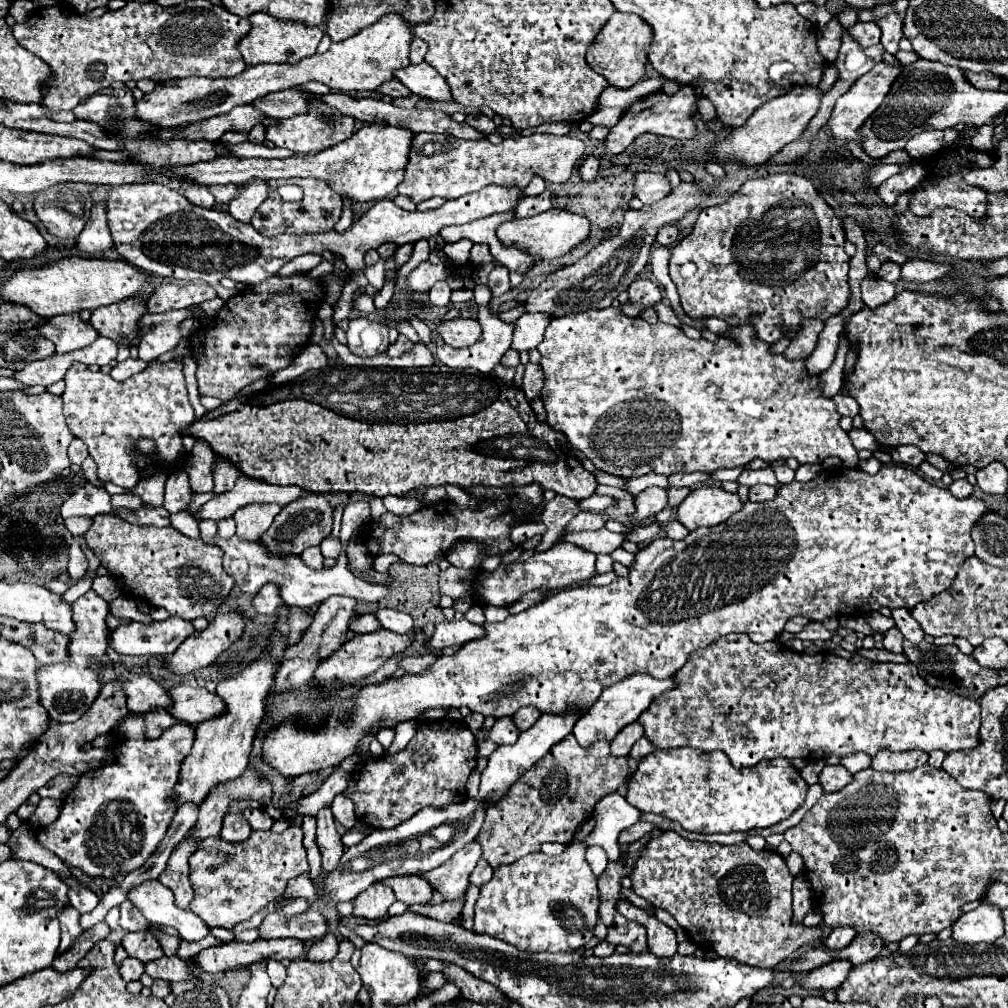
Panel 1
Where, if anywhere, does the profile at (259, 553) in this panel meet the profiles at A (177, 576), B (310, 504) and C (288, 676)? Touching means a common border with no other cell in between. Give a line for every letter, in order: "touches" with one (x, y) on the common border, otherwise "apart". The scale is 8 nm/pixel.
A: touches (221, 559)
B: touches (276, 555)
C: touches (340, 595)

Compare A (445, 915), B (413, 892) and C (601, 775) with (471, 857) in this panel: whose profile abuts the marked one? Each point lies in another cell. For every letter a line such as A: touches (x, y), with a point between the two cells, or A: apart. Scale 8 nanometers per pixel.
A: touches (454, 899)
B: touches (428, 881)
C: touches (480, 847)

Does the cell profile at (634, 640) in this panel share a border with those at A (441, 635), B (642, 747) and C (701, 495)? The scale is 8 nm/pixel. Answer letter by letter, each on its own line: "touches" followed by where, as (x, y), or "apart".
A: touches (474, 639)
B: apart
C: touches (720, 522)

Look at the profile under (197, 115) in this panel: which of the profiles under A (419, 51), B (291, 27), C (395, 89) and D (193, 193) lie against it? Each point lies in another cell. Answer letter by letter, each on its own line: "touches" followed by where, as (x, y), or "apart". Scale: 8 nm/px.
A: touches (410, 50)
B: touches (282, 63)
C: touches (383, 83)
D: apart

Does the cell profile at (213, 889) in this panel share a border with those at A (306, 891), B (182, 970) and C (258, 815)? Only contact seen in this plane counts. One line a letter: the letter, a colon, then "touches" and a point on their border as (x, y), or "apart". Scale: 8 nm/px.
A: touches (290, 880)
B: apart
C: touches (261, 829)

